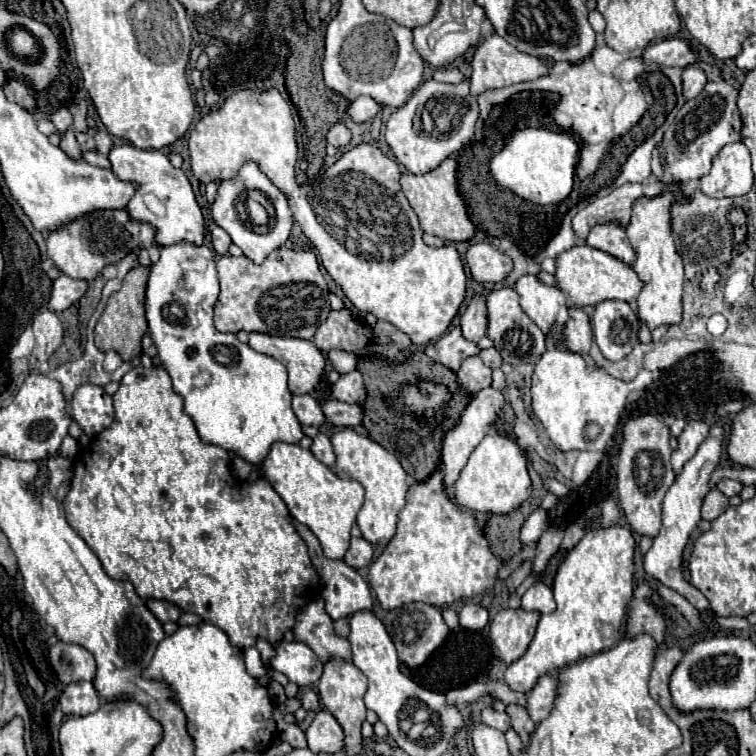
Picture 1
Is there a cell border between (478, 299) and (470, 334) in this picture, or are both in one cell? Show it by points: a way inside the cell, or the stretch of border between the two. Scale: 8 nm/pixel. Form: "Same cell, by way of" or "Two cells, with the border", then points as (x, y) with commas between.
Same cell, by way of (469, 320), (473, 332)

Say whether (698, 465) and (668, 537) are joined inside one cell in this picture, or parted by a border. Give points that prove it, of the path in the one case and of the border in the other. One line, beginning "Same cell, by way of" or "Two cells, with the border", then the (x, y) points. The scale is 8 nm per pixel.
Same cell, by way of (682, 494), (684, 530), (679, 537)

